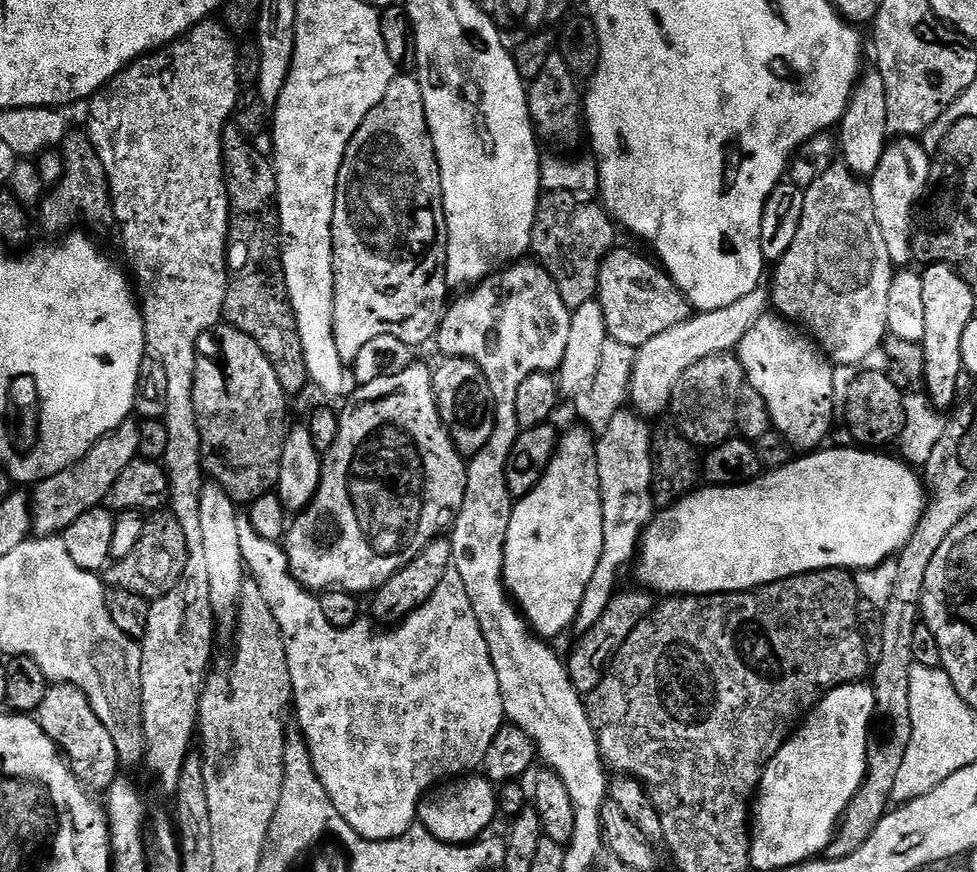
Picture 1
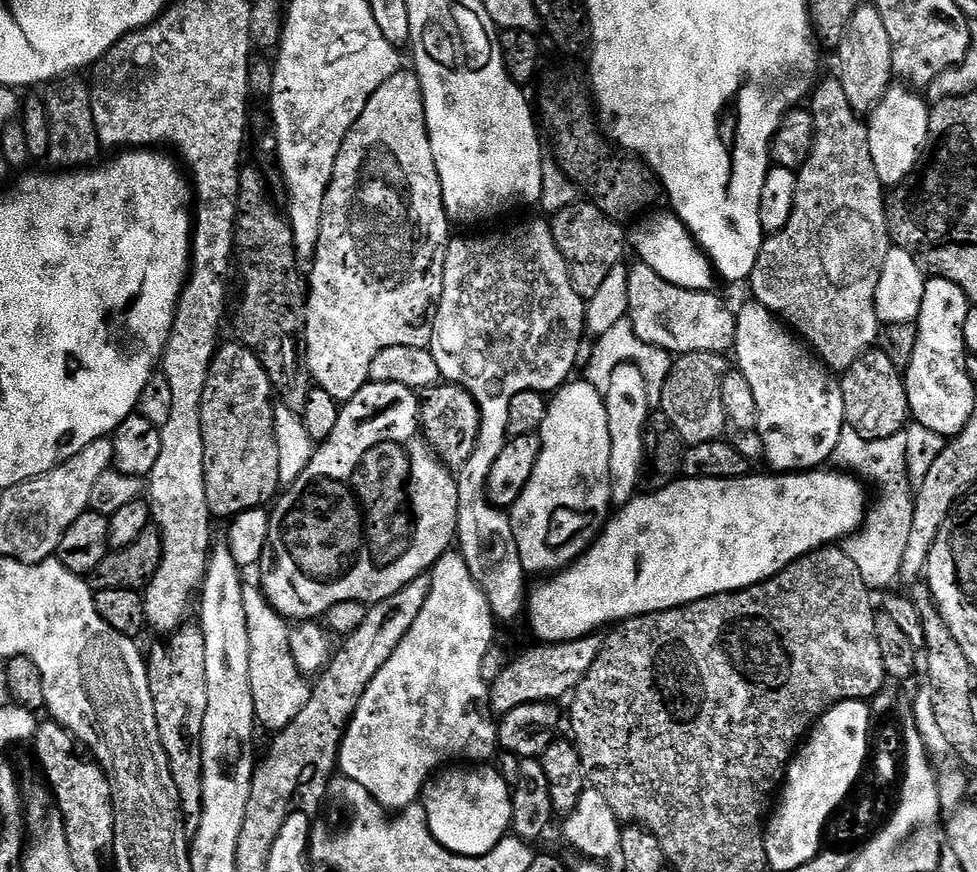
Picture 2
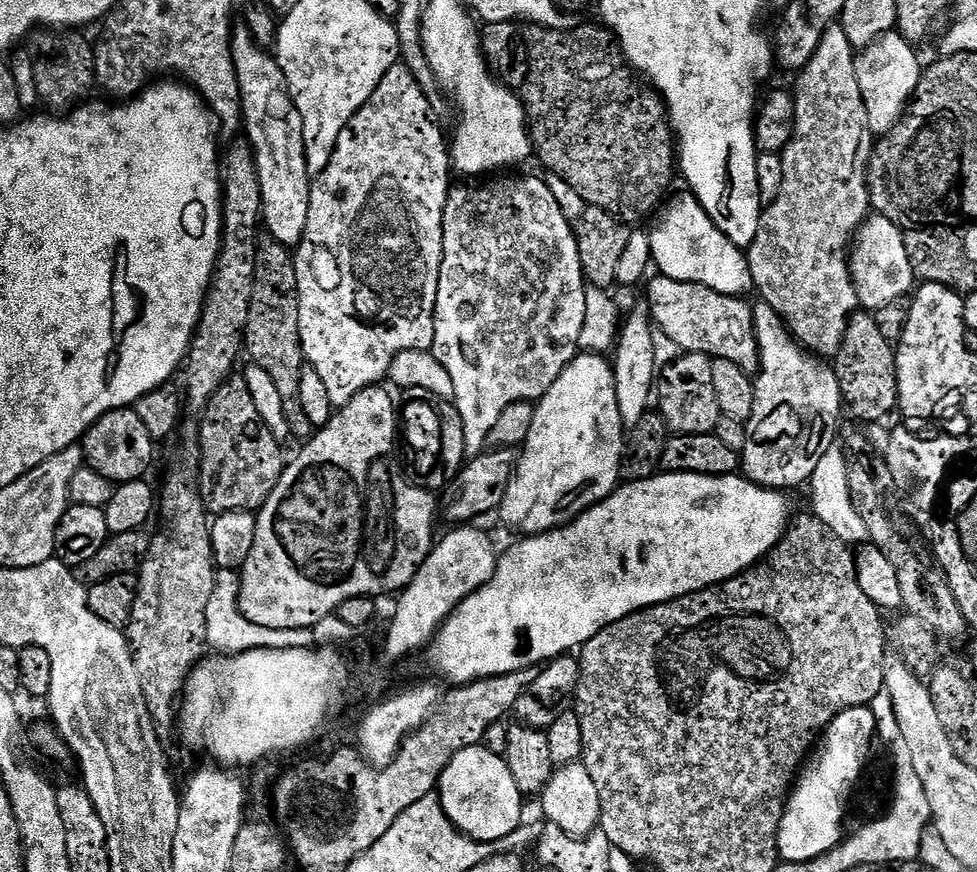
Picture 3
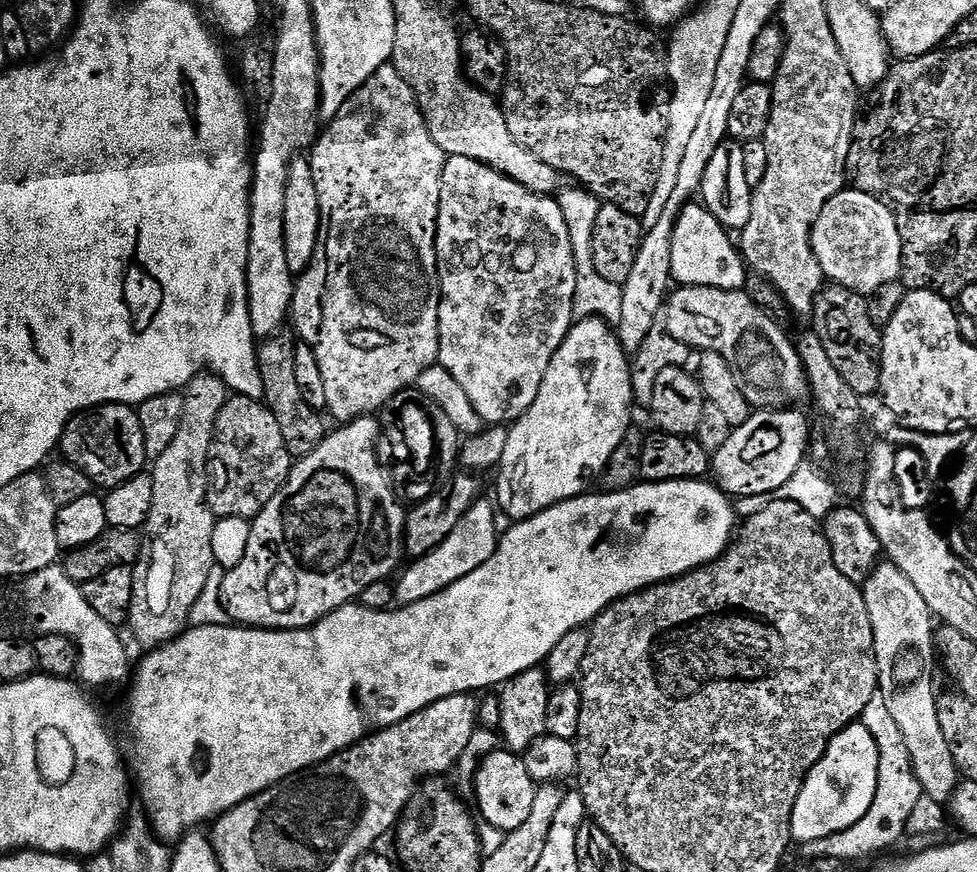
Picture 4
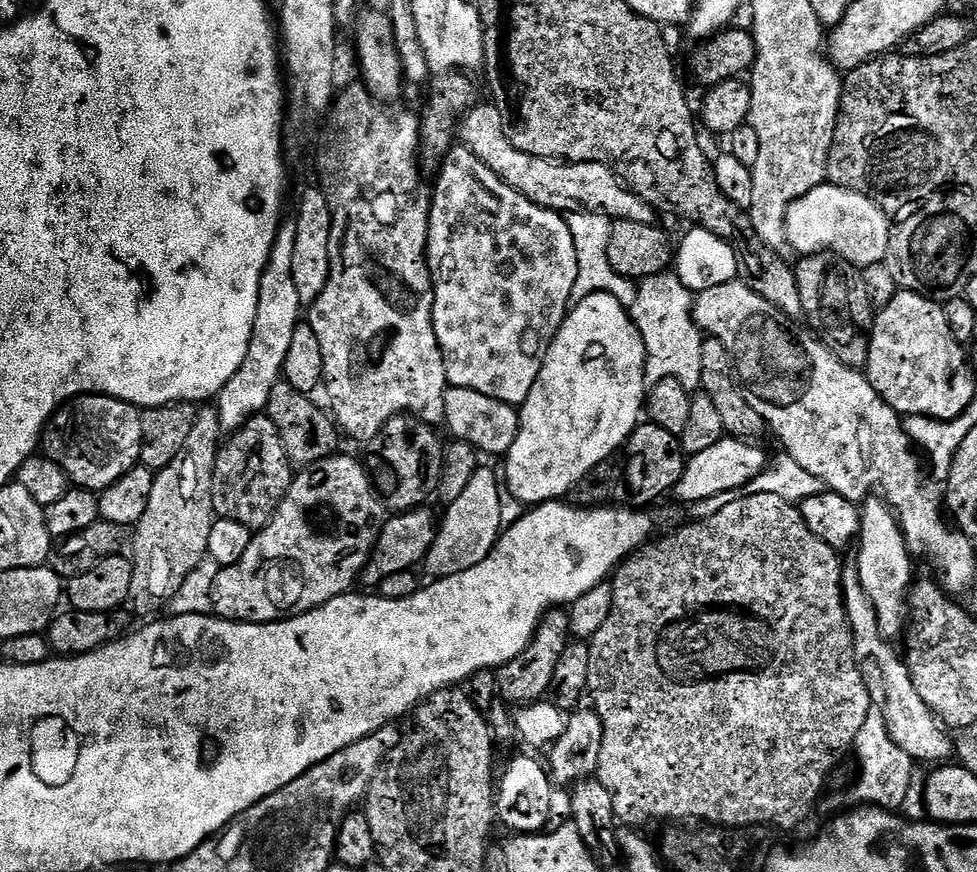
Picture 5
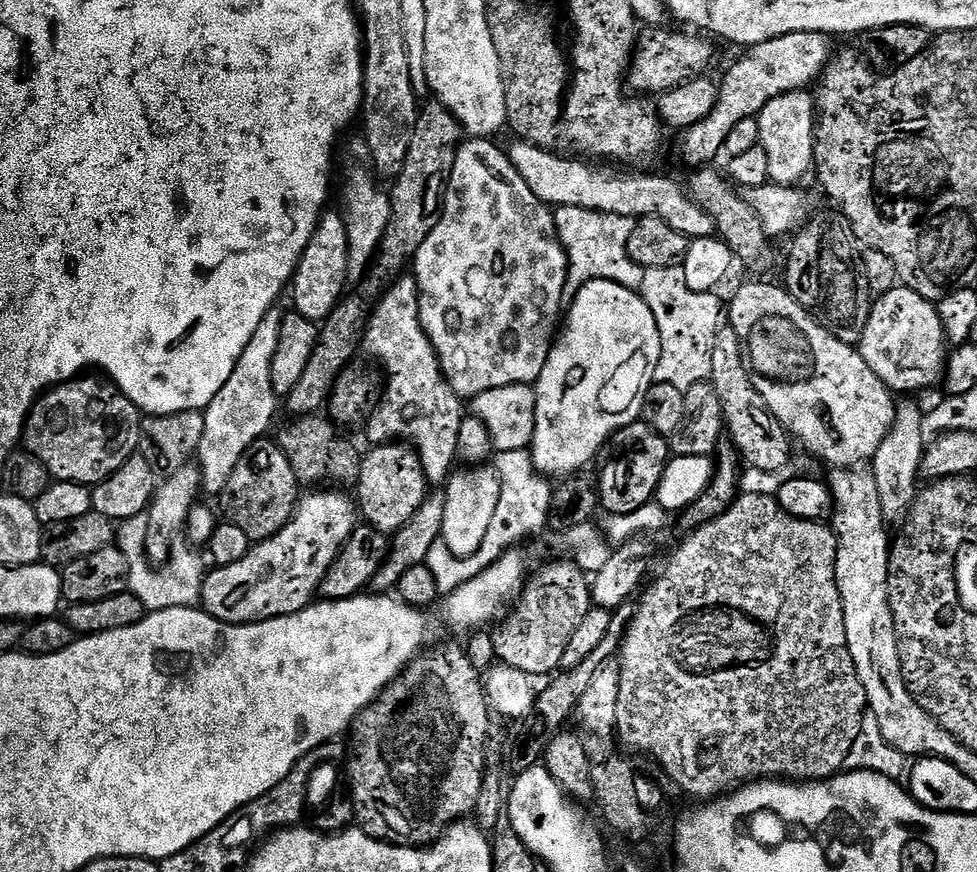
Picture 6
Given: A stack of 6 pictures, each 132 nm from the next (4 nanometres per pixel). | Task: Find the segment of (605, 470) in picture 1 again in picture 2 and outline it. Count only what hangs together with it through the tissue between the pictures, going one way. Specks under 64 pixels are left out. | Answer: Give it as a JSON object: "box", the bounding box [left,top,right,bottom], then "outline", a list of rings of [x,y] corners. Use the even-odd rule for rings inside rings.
{"box":[604,364,652,506],"outline":[[[632,364],[615,368],[604,389],[607,426],[610,431],[610,476],[613,505],[623,506],[637,493],[640,470],[644,468],[644,430],[652,413],[652,394],[646,390],[642,372]]]}

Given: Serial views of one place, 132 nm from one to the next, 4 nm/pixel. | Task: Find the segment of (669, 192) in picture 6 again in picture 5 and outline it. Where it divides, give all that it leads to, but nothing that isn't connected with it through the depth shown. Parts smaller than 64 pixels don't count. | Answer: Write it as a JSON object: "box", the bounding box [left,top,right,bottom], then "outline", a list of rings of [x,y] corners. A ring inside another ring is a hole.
{"box":[458,103,657,223],"outline":[[[481,103],[464,115],[458,136],[463,147],[470,149],[482,162],[486,162],[486,166],[490,166],[490,170],[494,170],[494,174],[498,174],[498,178],[505,180],[511,188],[518,190],[538,206],[551,208],[553,212],[561,214],[580,209],[599,212],[613,221],[657,223],[657,209],[643,200],[638,192],[633,192],[608,165],[547,160],[518,150],[518,146],[514,146],[514,142],[510,142],[508,137],[505,113],[501,109],[500,112],[492,104]]]}

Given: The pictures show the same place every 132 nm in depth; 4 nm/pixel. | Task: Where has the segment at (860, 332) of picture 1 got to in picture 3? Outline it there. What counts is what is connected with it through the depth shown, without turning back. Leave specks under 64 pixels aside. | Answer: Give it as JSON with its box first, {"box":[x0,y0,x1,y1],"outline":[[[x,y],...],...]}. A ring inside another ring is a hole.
{"box":[746,23,870,358],"outline":[[[839,23],[831,24],[818,46],[814,50],[814,58],[810,58],[808,65],[795,77],[794,99],[796,102],[796,121],[790,142],[780,156],[782,162],[782,190],[778,190],[778,198],[774,203],[767,205],[761,211],[758,232],[754,234],[754,242],[746,250],[748,258],[748,269],[752,275],[752,288],[760,291],[759,299],[768,304],[784,320],[796,343],[803,346],[807,351],[820,358],[835,357],[836,351],[842,346],[842,338],[848,329],[848,322],[852,319],[858,308],[856,299],[856,284],[852,280],[850,267],[850,245],[854,237],[860,231],[861,224],[870,215],[870,197],[868,194],[868,174],[865,165],[860,164],[860,155],[864,152],[864,139],[869,139],[868,115],[862,98],[862,90],[858,86],[858,74],[856,73],[856,62],[858,56],[852,47],[852,43],[846,38],[843,28]]]}

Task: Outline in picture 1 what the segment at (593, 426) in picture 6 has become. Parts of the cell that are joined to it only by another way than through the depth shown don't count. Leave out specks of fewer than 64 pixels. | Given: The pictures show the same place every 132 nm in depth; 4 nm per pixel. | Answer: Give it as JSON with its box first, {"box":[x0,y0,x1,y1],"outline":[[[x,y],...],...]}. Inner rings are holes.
{"box":[504,427,603,638],"outline":[[[587,427],[572,428],[559,437],[556,456],[542,482],[515,501],[504,551],[504,584],[533,632],[541,638],[560,636],[576,622],[586,586],[590,583],[603,550],[603,510],[598,476],[598,458],[593,433]]]}

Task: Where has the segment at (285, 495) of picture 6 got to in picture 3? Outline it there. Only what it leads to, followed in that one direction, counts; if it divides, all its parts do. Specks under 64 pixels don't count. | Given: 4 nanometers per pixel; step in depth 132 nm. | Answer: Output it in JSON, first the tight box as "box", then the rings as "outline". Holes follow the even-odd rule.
{"box":[198,374,286,513],"outline":[[[233,374],[214,394],[214,398],[202,414],[204,422],[200,426],[200,471],[198,473],[198,487],[200,496],[204,500],[204,507],[209,513],[221,512],[251,512],[263,508],[270,498],[274,486],[280,481],[284,473],[286,459],[280,453],[281,441],[274,438],[274,434],[266,426],[262,414],[258,414],[258,406],[254,406],[252,391],[247,379],[243,375]]]}

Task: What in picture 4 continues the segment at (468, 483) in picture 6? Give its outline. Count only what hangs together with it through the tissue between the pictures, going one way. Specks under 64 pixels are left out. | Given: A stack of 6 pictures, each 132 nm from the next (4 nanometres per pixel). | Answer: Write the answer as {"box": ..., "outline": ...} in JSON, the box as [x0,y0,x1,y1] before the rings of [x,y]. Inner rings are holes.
{"box":[394,499,498,606],"outline":[[[477,499],[476,504],[470,506],[470,510],[466,510],[462,522],[458,522],[458,526],[454,526],[450,538],[446,538],[446,542],[442,542],[442,546],[430,550],[430,554],[415,557],[411,561],[412,565],[408,569],[405,567],[399,573],[400,581],[395,581],[394,584],[397,605],[407,606],[422,602],[426,598],[446,590],[454,582],[458,582],[458,578],[466,578],[466,574],[474,574],[474,570],[478,570],[478,566],[482,566],[492,557],[498,539],[498,531],[496,532],[498,512],[491,499],[488,499],[489,501],[484,499]]]}

